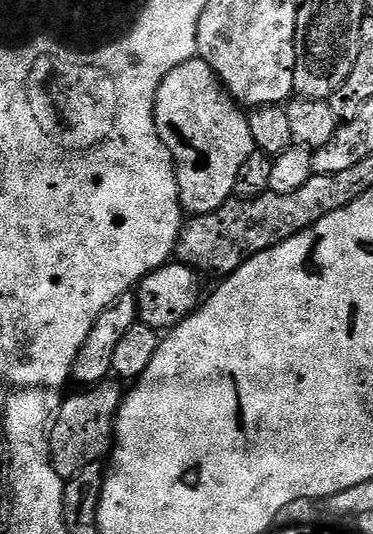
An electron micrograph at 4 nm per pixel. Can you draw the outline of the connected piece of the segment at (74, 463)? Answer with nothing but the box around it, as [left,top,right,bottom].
[47,378,124,480]

